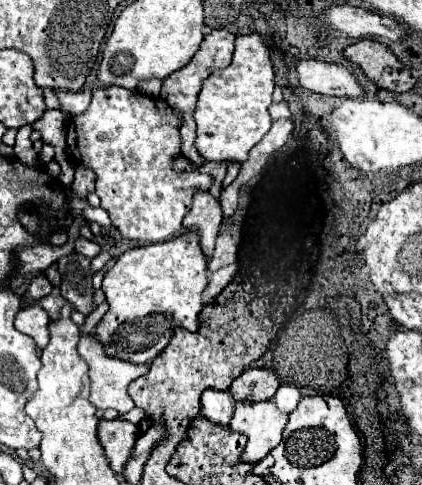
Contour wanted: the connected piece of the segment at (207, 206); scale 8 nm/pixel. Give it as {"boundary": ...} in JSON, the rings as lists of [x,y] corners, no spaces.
{"boundary":[[[196,190],[192,208],[190,208],[190,212],[186,214],[186,220],[184,220],[184,228],[196,230],[200,234],[200,246],[202,246],[202,250],[208,258],[212,256],[214,240],[218,236],[220,224],[222,224],[220,202],[216,198],[212,198],[210,192]]]}

